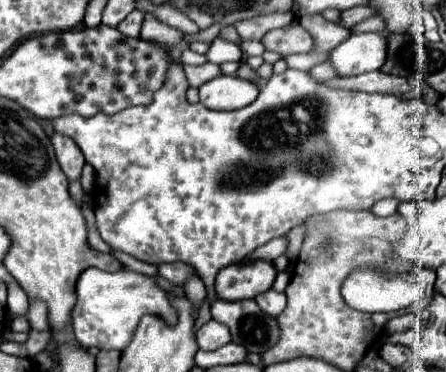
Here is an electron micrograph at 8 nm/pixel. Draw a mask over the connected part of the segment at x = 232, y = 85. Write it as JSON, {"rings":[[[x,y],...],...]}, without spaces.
{"rings":[[[217,76],[199,88],[201,104],[211,110],[237,110],[251,104],[259,94],[257,84],[237,76]]]}

